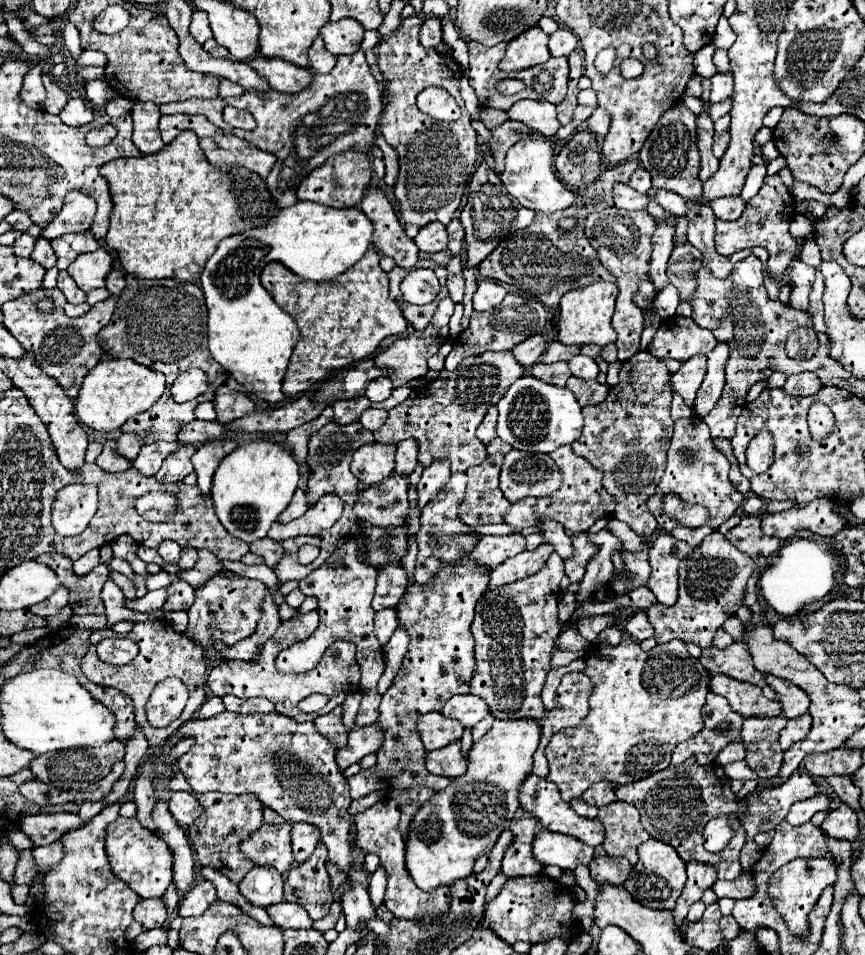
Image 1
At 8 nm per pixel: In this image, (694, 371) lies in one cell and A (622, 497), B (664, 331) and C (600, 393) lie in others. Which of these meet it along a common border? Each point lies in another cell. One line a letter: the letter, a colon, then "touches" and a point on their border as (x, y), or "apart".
A: touches (670, 383)
B: touches (693, 356)
C: apart

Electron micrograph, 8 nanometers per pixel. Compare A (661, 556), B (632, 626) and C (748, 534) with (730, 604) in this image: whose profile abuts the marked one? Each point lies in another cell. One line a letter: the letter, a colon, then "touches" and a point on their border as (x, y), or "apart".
A: touches (678, 582)
B: touches (650, 623)
C: touches (741, 551)

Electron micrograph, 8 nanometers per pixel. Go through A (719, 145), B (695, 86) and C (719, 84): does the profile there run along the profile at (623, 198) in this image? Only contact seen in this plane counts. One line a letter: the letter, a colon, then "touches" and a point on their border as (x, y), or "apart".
A: apart
B: apart
C: apart

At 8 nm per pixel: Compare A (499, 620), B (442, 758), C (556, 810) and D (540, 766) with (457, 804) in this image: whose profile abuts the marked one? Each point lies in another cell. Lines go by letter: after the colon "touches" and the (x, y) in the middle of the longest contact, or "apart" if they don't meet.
A: touches (517, 719)
B: touches (465, 770)
C: touches (521, 788)
D: touches (532, 759)

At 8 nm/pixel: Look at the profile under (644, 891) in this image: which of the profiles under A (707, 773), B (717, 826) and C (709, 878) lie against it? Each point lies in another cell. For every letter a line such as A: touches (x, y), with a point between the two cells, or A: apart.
A: touches (671, 847)
B: apart
C: touches (684, 886)

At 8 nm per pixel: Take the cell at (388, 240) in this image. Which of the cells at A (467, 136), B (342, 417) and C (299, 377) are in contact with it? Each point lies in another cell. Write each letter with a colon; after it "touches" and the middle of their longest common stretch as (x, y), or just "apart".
A: touches (398, 216)
B: apart
C: touches (376, 250)

